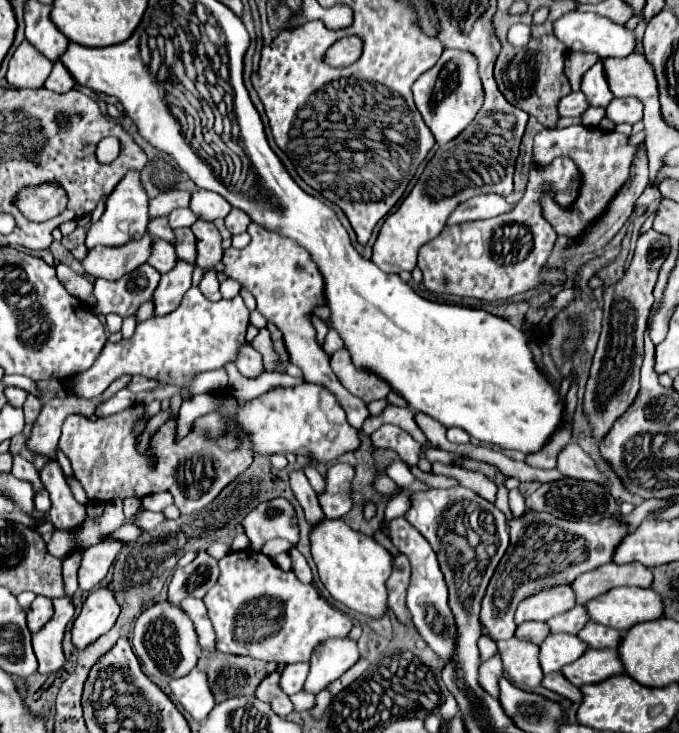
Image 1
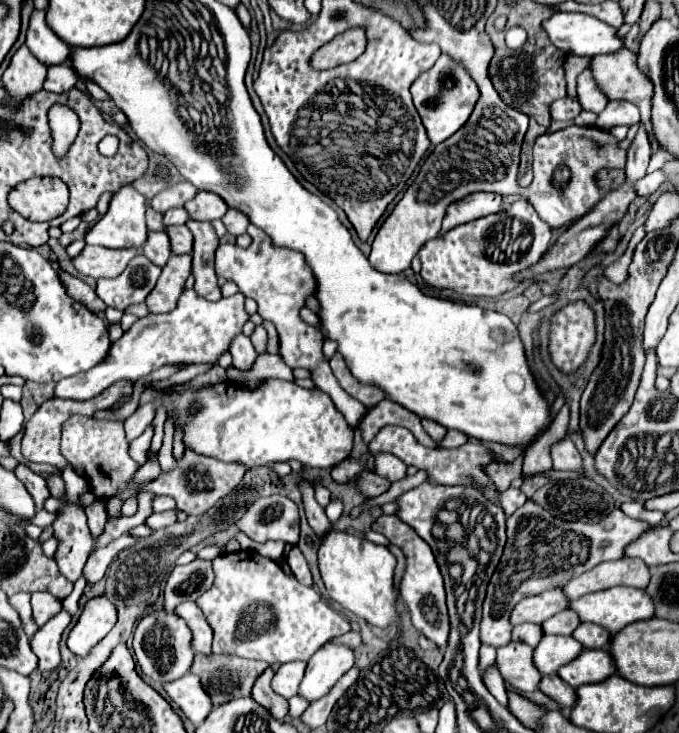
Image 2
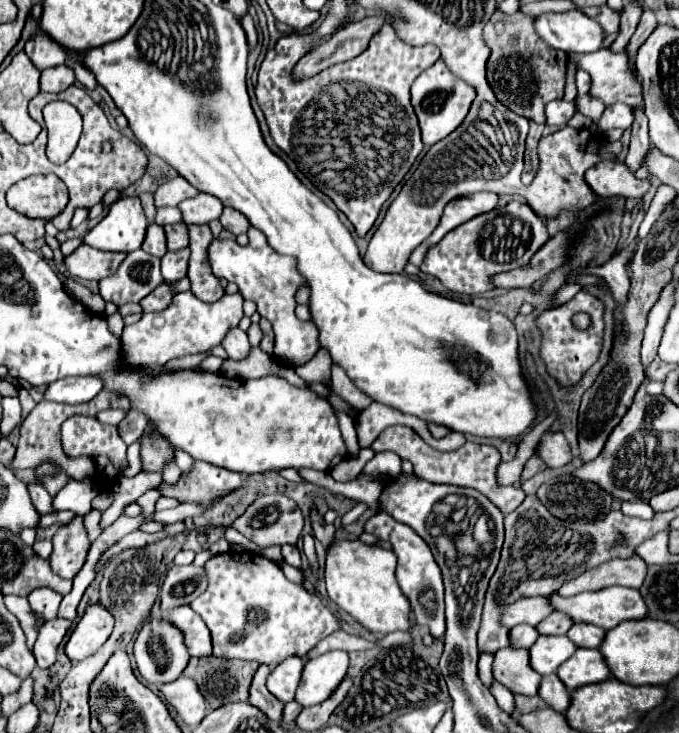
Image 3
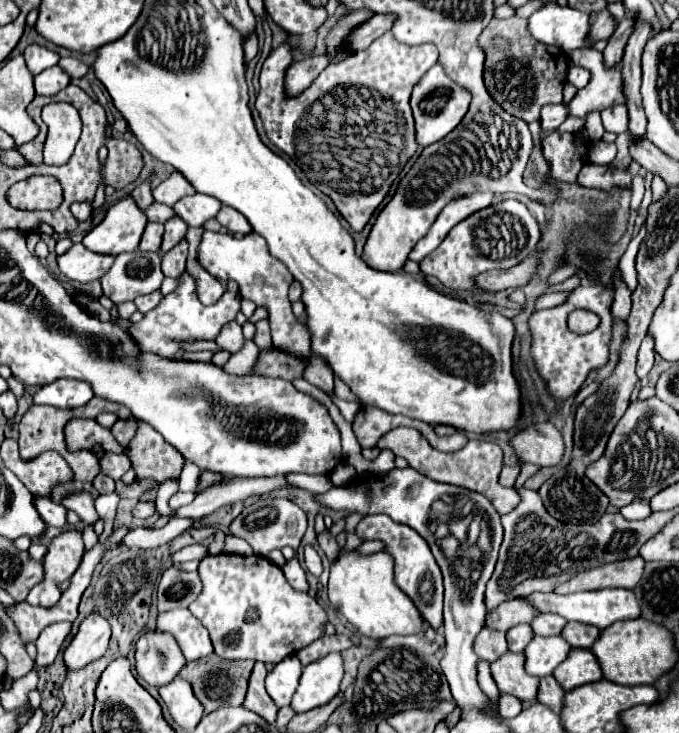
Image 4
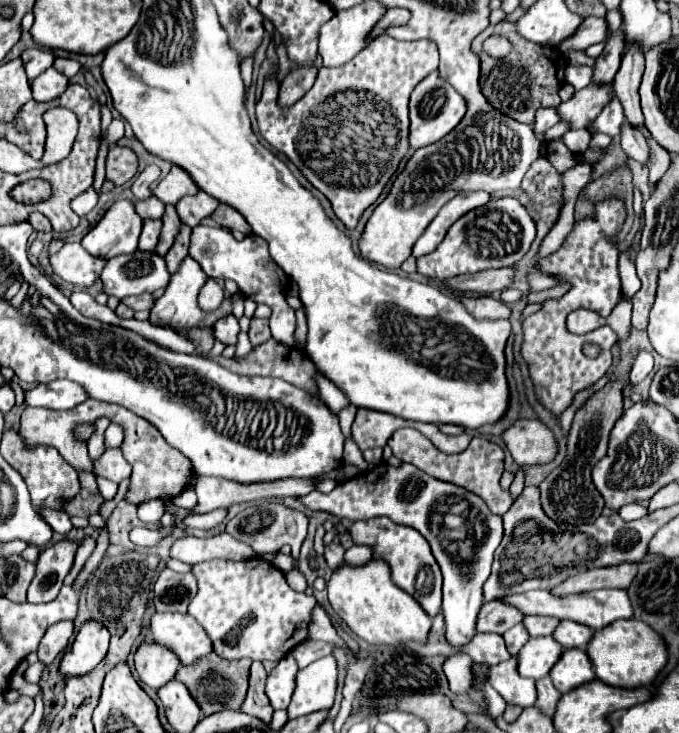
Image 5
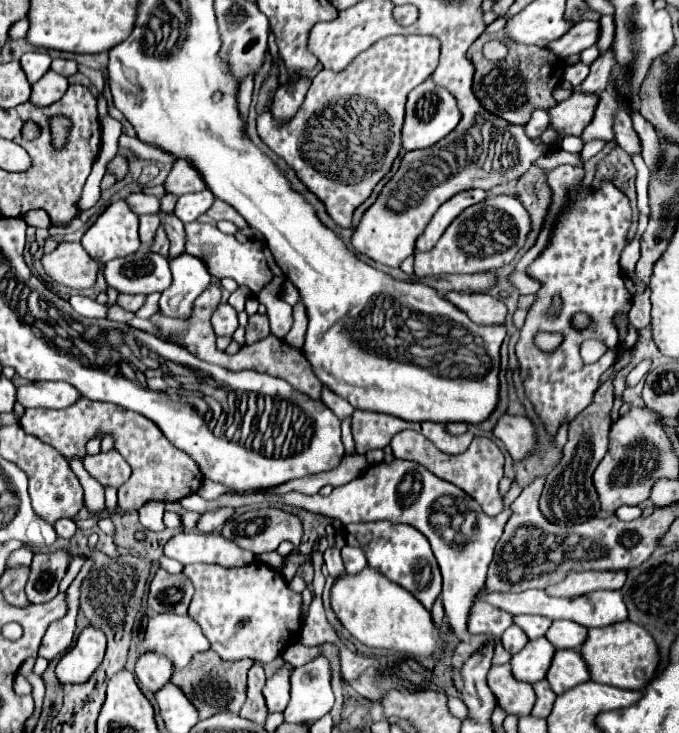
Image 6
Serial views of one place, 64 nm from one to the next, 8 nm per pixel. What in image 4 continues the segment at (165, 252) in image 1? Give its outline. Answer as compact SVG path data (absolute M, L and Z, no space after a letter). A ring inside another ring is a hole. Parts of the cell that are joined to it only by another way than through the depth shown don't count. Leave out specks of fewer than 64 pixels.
M148 222L146 224L146 230L142 234L142 240L140 240L140 250L144 252L158 252L160 248L160 240L162 240L162 232L164 232L164 226L158 224L158 222Z

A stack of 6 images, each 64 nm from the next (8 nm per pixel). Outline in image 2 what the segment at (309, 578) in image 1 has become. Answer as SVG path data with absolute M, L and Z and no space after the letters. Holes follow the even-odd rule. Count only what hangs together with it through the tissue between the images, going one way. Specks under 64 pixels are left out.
M287 544L284 557L296 579L306 586L312 586L312 574L300 549L296 545Z

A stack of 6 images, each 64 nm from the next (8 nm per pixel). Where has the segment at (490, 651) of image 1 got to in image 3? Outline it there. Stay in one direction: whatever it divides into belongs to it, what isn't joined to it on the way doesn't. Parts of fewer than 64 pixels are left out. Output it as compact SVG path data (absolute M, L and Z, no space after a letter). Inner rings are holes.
M480 654L480 662L478 662L478 674L480 674L480 680L486 688L492 686L494 682L494 676L492 676L492 660L494 656L492 654Z

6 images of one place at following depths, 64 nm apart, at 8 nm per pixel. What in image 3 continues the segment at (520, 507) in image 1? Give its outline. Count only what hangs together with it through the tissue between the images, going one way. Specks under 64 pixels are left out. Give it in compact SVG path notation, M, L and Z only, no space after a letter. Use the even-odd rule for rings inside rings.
M392 426L388 430L384 430L378 440L372 444L374 452L384 452L390 450L394 454L398 454L404 460L410 460L414 466L414 474L428 480L428 482L436 482L436 484L454 484L454 486L466 486L466 488L474 488L478 492L482 492L492 504L496 504L502 514L510 514L512 510L516 510L522 500L524 500L524 492L516 486L500 486L496 482L496 470L500 464L500 452L498 448L490 446L490 444L476 444L476 442L466 442L462 448L454 450L454 452L438 452L434 448L430 448L412 428L406 426Z

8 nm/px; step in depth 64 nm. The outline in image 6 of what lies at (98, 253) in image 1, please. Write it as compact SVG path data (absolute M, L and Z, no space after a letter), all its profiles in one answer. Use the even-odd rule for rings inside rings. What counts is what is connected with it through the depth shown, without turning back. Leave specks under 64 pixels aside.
M60 242L56 250L42 256L46 274L62 286L74 290L92 288L100 264L88 256L80 242Z

